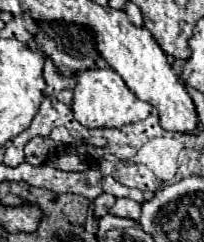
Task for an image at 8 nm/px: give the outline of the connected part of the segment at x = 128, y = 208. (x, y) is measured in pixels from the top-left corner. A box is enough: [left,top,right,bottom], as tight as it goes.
[109,199,141,219]

